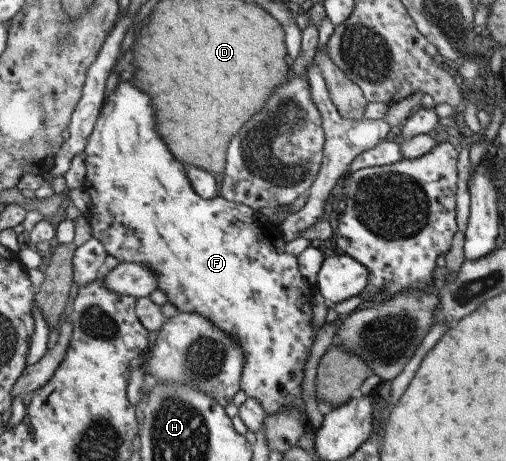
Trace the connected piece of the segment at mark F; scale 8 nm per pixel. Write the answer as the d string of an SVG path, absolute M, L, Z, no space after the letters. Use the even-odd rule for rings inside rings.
M119 82L115 86L112 94L105 100L100 108L98 117L93 125L91 134L87 137L84 146L85 155L85 178L81 189L89 195L91 204L85 215L87 224L91 227L91 234L105 249L106 254L113 256L119 263L139 263L152 271L156 278L156 288L167 298L169 304L175 306L179 313L195 313L205 320L214 324L221 332L232 337L236 344L240 346L243 355L243 366L240 372L238 387L245 396L255 399L263 407L265 414L272 415L278 413L283 407L292 407L304 412L303 400L301 399L301 380L303 380L303 364L309 356L311 344L315 338L312 327L312 307L311 299L314 293L314 286L306 282L299 272L296 257L288 254L283 249L286 241L281 234L279 227L271 224L265 215L248 206L229 202L218 194L213 198L201 198L192 188L189 179L185 176L183 166L173 160L165 144L157 138L155 134L155 124L151 116L151 104L149 98L135 90L131 82Z

